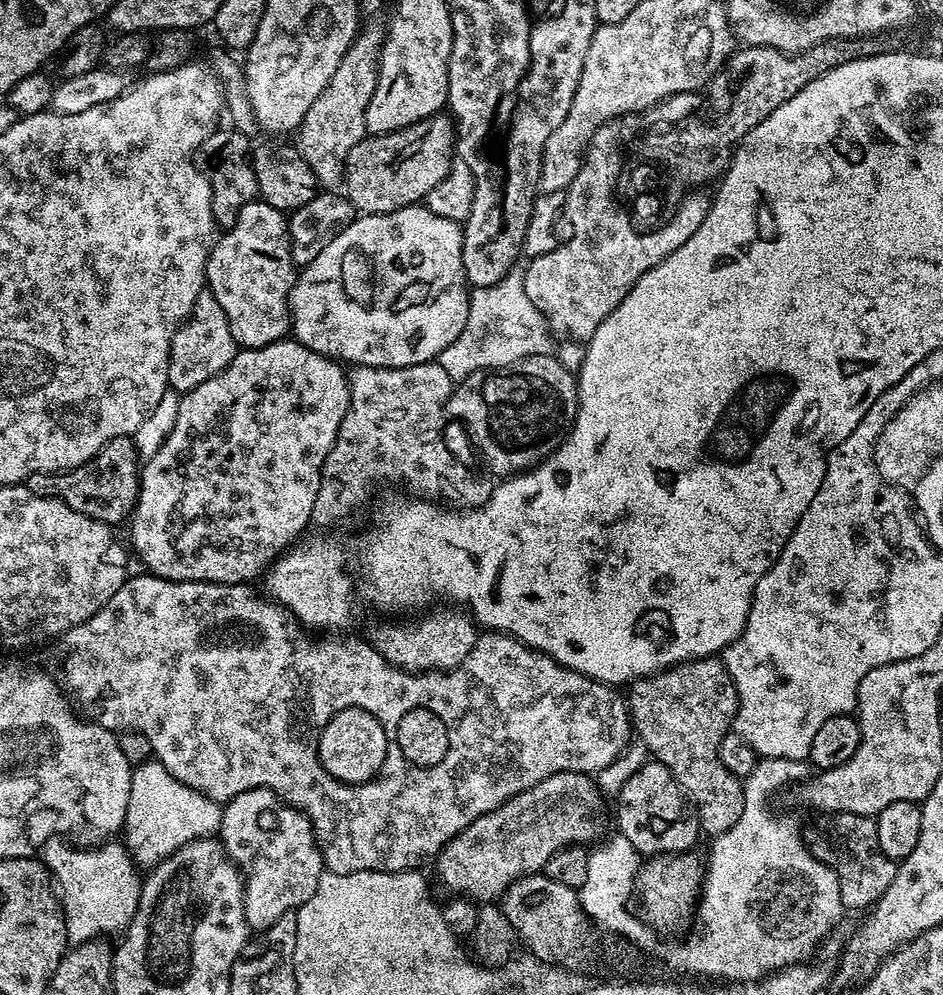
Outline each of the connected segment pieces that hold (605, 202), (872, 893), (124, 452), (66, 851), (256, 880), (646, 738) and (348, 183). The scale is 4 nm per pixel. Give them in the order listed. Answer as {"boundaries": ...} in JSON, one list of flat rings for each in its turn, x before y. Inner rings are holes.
{"boundaries":[[[611,128,597,131,585,155,583,166,578,170,572,185,566,189,567,211,576,215,572,220,572,237,565,244,563,241,557,248,550,250,550,254,531,257,527,261,528,269,523,269,522,272,526,298,530,298,530,302,534,302,537,310,544,315,549,329,557,337,569,336,570,339,581,342,591,340,594,330,598,330,598,326,602,326,605,318,616,309,618,302,622,302,622,298,630,294,642,274,654,270,658,262,674,254,674,250,678,250,678,246,682,246,686,238,690,238,690,234,694,234,694,230,702,226,710,203,709,197,703,196,703,191,693,190,681,200,669,220,648,230,652,232,639,232,616,201,616,179,620,176,620,139,624,132,620,128]],[[834,812,817,815,816,828,803,833,802,839,808,845,808,852,822,862,838,878,840,897,845,909,871,909,886,894,886,886,894,882,897,861,886,858,878,846,878,826,875,819,862,814]],[[119,436,105,444,81,468,59,474,39,472,28,477,26,486,39,496,55,496,57,500,66,502,66,506,78,510,78,514,86,514,103,524,119,526,123,520,125,523,131,517,136,506,136,496,140,493,141,471,142,464,138,459,135,443,127,436]],[[53,838,42,849,42,863,54,881,64,925,73,945,108,934,104,932,120,934,128,927,138,906,142,876,123,843,104,842,95,848,73,846,67,839]],[[255,788,238,794,223,805,220,813,218,839,228,851,228,859,240,869,244,877,244,913,249,929,263,930,270,927,282,914,295,912,318,890,318,882,325,875,324,859,316,844,312,823,297,808,275,796,268,788]],[[705,658,689,660,687,664,675,664,655,676,645,676,643,680,635,681,630,691,632,693,627,693,626,703,639,743,648,749,651,759,666,766,670,774,674,774,678,786,696,809,701,833,708,838,726,834,726,830,730,830,730,826,734,826,734,822,738,822,742,814,744,786,742,780,731,773,719,757,719,748,733,727,738,710,736,687,730,674,724,669,723,659]],[[437,114,427,116,416,124,399,128,393,132,365,135,363,140,350,150,350,158,346,158,344,179,342,181,343,195,356,207,357,213,365,216,377,216,405,208,411,204,421,203,446,174,450,174,450,166,456,151,457,133,453,121,447,115]]]}

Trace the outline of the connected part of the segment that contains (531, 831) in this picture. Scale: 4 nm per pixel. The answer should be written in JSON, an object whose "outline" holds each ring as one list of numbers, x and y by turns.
{"outline":[[589,773,554,774,538,782,533,788,510,797,500,808,490,810,470,822,470,826,458,833,435,857,436,876,449,888,449,893,467,896,473,902,499,901,515,880,539,873,546,862,550,862,550,858,558,854,558,850,569,848,571,844,588,846,599,841,605,835,604,827,610,824,610,808,604,803,606,797,601,792,599,783]]}

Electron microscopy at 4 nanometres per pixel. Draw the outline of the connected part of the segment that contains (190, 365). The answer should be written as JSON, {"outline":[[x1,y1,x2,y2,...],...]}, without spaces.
{"outline":[[207,290,200,292,188,319,180,325,172,339,168,359,169,389,183,394,194,390,194,386,202,386,202,382,218,375,236,357,237,351,238,345,230,334,226,310,218,306,218,298,214,298,212,292]]}

